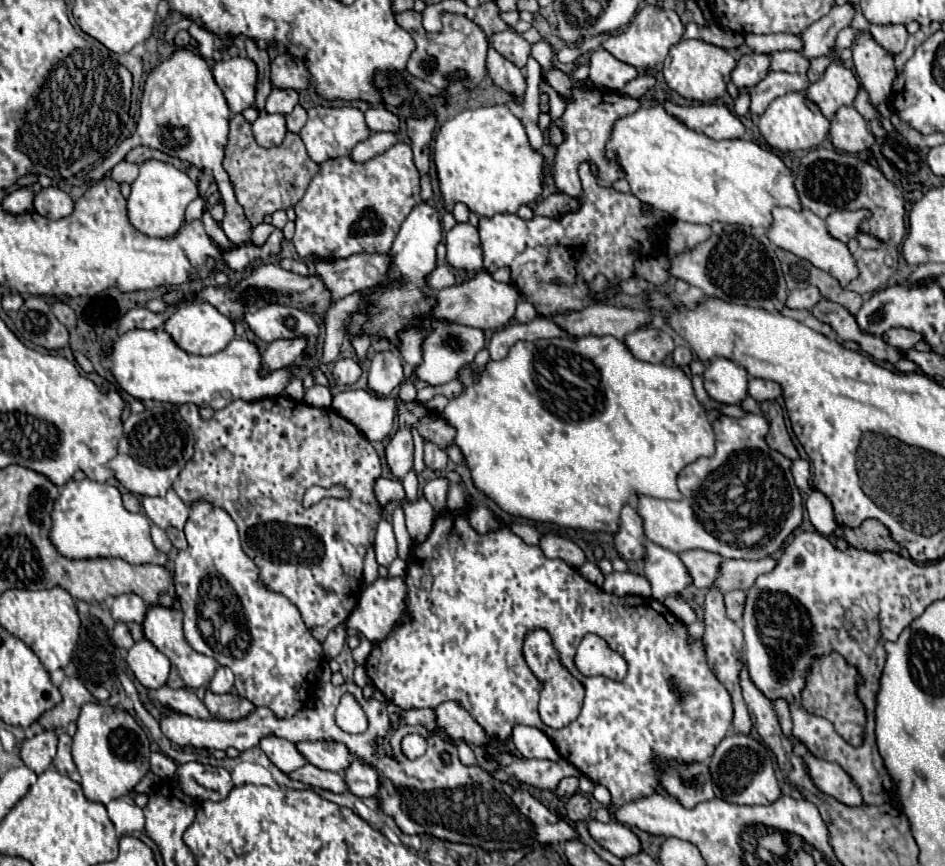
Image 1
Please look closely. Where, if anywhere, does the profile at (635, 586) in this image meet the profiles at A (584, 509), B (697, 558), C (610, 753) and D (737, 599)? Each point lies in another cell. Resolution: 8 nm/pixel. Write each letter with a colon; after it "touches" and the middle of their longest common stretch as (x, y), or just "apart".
A: apart
B: apart
C: touches (625, 595)
D: apart

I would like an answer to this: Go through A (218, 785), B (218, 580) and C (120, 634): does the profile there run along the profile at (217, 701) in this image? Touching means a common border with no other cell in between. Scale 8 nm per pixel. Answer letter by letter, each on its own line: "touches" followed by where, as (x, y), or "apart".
A: apart
B: touches (245, 698)
C: apart

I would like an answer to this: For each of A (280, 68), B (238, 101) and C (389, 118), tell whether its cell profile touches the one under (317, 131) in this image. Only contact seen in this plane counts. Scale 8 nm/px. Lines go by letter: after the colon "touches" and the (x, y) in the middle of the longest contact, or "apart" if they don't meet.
A: apart
B: apart
C: touches (366, 124)

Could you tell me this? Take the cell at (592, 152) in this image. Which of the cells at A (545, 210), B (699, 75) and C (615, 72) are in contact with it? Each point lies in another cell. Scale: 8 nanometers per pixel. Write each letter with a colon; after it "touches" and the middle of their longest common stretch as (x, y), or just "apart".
A: touches (567, 194)
B: apart
C: touches (608, 89)

